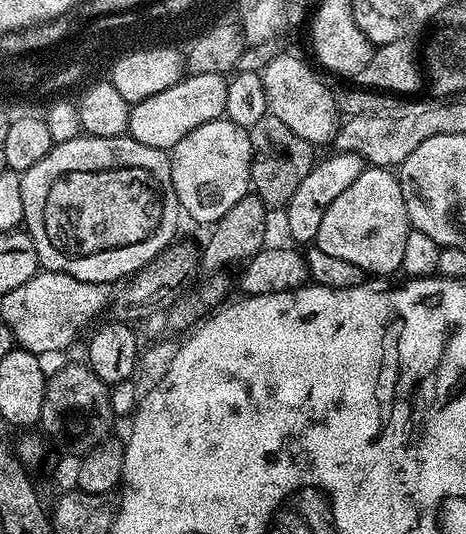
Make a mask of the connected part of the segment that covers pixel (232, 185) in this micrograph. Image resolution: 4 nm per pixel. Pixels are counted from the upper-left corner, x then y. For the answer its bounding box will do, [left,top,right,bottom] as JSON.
[168,118,253,224]

